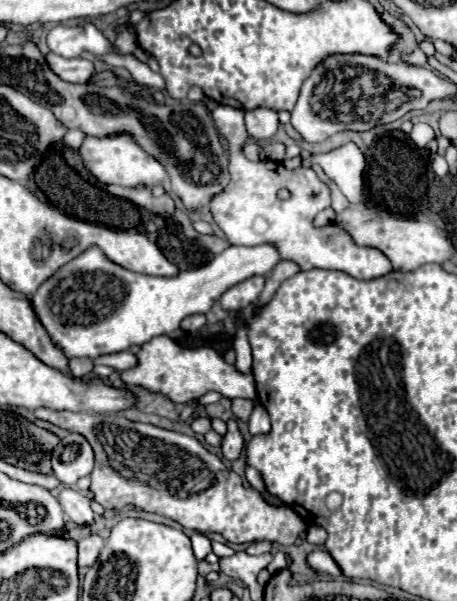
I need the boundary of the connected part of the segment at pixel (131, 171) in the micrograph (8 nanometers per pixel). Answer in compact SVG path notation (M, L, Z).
M116 133L116 135L106 135L106 137L86 135L78 153L82 157L86 171L92 173L100 183L134 187L140 183L156 185L156 183L162 183L166 179L164 165L158 159L152 159L152 155L148 155L128 133Z

